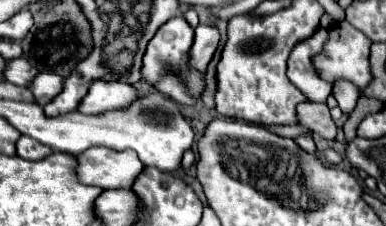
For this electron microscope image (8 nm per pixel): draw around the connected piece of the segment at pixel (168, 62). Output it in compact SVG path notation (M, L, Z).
M183 17L169 19L165 25L161 25L161 29L149 41L147 53L143 57L143 69L141 69L143 79L147 79L155 89L169 95L177 103L185 103L185 105L193 105L205 87L203 75L189 69L187 65L191 43L193 43L193 29L189 27L189 23Z

